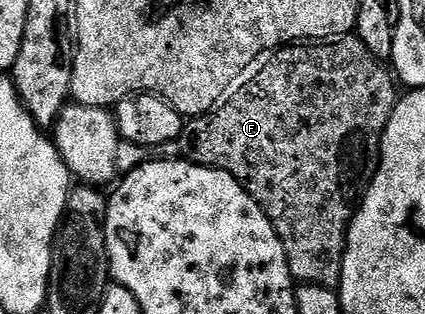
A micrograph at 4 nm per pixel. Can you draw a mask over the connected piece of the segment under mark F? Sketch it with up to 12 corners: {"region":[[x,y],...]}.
{"region":[[353,34],[266,51],[181,158],[337,288],[396,79]]}

